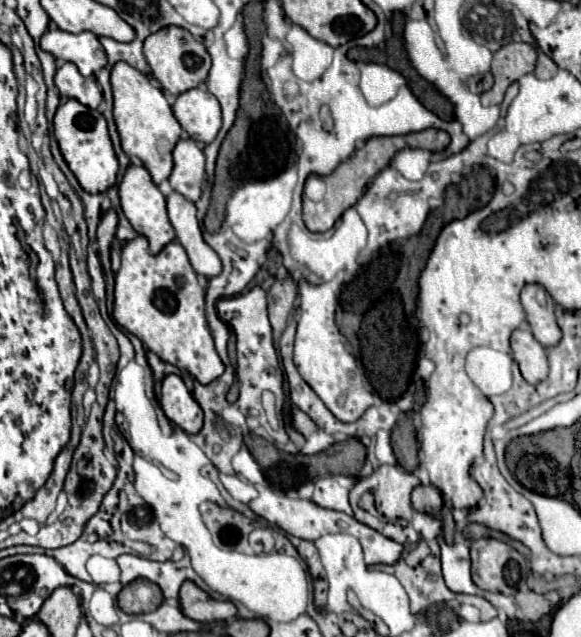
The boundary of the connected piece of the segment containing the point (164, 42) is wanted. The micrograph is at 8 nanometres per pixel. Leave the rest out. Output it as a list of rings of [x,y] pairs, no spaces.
[[[165,27],[165,29],[149,35],[145,39],[143,53],[151,67],[151,73],[157,77],[163,91],[169,95],[175,95],[175,97],[189,89],[199,87],[207,79],[207,73],[211,69],[211,57],[207,53],[205,45],[201,41],[197,41],[183,27]]]

